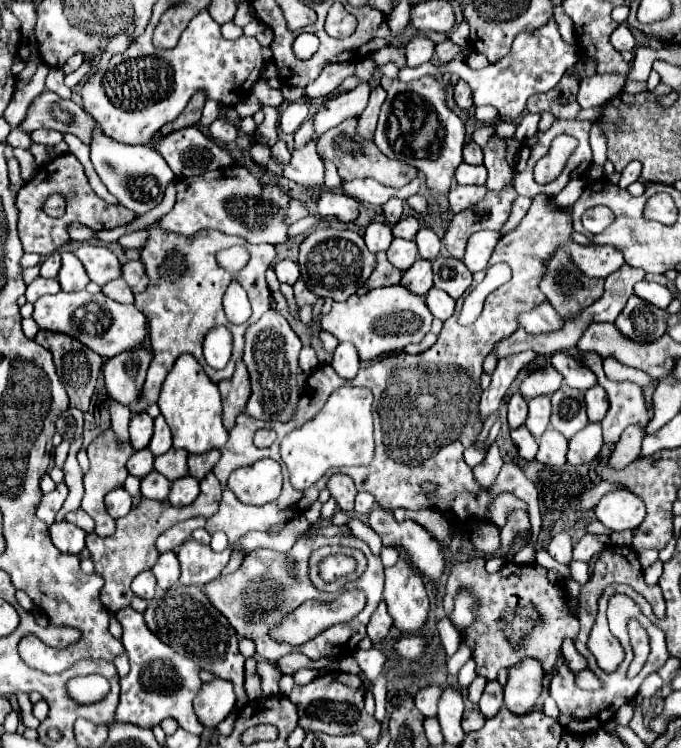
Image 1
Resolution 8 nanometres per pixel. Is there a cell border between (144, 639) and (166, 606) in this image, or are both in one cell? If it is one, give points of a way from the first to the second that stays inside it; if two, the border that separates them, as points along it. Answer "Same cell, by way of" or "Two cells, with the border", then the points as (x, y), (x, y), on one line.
Two cells, with the border (143, 614), (147, 627), (163, 643), (177, 650), (177, 653), (182, 653), (182, 656), (190, 657), (193, 661), (196, 661), (202, 670)

